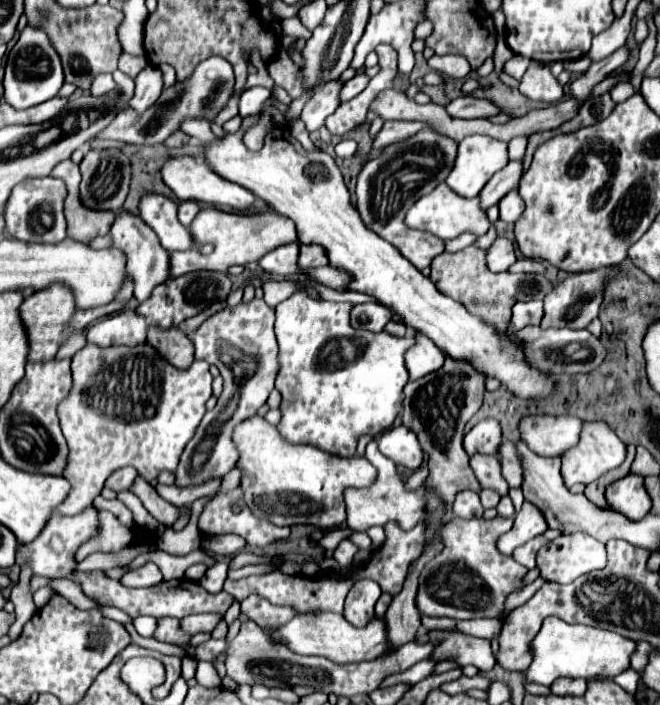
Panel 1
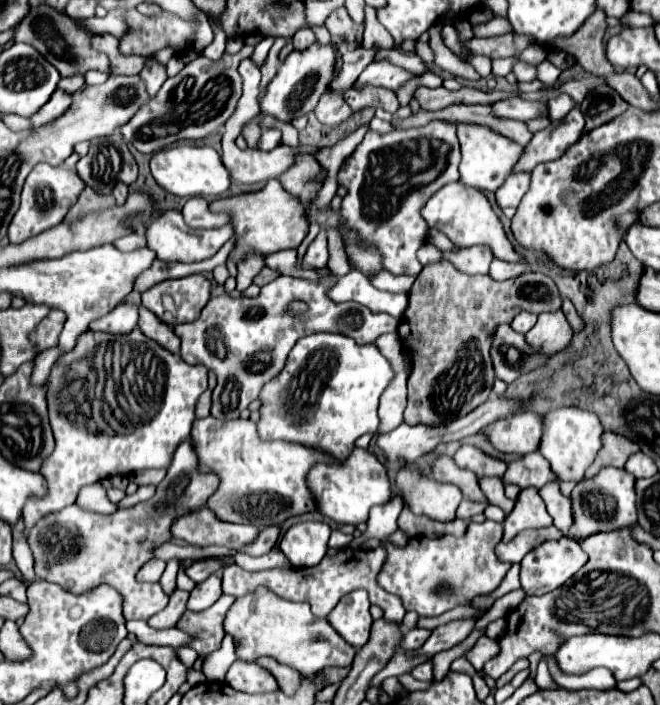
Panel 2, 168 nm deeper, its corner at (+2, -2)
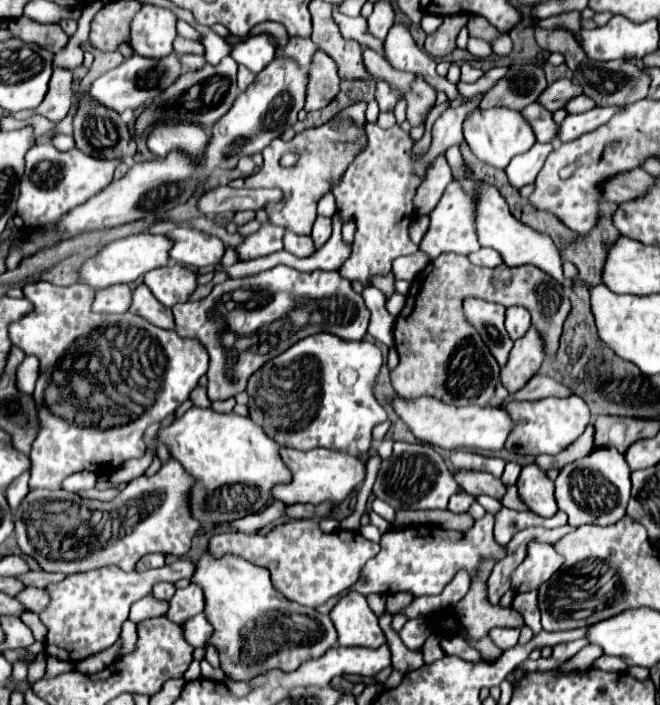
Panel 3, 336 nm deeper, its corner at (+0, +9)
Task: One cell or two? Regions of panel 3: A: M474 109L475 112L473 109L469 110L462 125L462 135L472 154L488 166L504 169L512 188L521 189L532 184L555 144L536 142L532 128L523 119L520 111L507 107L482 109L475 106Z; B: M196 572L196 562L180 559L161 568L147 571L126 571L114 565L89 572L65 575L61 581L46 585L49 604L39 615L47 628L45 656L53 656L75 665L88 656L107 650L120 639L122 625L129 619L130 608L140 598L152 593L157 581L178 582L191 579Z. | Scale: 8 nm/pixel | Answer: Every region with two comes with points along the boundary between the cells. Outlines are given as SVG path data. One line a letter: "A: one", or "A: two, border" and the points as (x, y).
A: two, border (536, 143), (526, 151), (515, 155), (504, 169)
B: one

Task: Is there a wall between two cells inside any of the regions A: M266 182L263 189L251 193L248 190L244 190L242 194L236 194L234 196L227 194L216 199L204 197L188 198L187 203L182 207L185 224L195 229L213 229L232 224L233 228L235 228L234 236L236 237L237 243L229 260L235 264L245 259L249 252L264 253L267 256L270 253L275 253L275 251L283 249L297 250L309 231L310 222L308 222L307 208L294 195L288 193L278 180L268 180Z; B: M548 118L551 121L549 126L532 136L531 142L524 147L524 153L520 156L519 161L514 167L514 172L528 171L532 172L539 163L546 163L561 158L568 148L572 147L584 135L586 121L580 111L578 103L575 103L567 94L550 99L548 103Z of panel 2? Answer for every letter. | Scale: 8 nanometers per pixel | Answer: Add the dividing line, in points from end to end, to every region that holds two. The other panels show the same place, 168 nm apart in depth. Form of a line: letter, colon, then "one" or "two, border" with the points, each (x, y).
A: two, border (210, 199), (209, 207), (214, 211), (226, 211), (231, 216), (231, 223)
B: two, border (578, 107), (574, 107), (562, 119), (551, 122)

